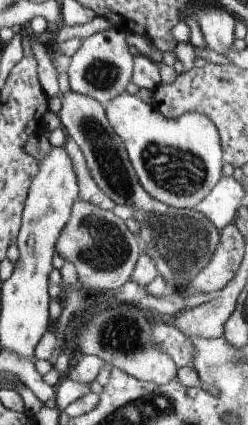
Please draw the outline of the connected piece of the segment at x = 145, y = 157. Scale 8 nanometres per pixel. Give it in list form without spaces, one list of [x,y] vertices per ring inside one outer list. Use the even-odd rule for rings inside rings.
[[[121,93],[106,106],[106,113],[115,132],[125,141],[128,155],[135,167],[144,189],[151,198],[175,209],[189,210],[207,197],[222,177],[223,148],[213,122],[199,113],[185,113],[179,118],[165,118],[152,104],[143,102],[139,96]]]

